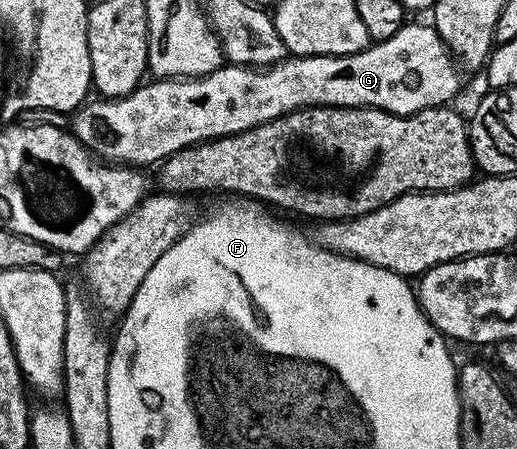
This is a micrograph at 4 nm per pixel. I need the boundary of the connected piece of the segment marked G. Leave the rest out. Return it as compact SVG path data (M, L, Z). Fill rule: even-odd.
M412 22L401 26L391 40L373 42L367 49L354 54L289 56L264 68L222 64L219 69L202 74L200 78L149 80L122 98L86 101L76 111L71 133L94 155L110 164L146 168L152 162L164 162L188 146L254 130L293 110L304 110L306 106L370 106L373 110L416 116L431 106L452 103L452 98L461 90L462 71L445 47L445 41L437 35L437 29L431 24L425 23L424 26L421 22Z

